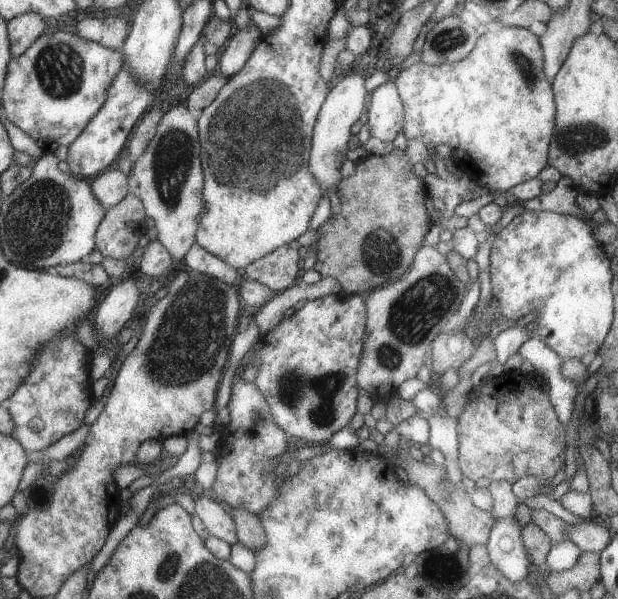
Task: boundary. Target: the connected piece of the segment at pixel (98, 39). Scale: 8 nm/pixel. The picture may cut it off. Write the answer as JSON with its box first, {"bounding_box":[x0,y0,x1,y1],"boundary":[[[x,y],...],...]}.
{"bounding_box":[74,16,128,49],"boundary":[[[122,16],[84,17],[74,27],[78,37],[107,48],[120,49],[128,33],[128,23]]]}

